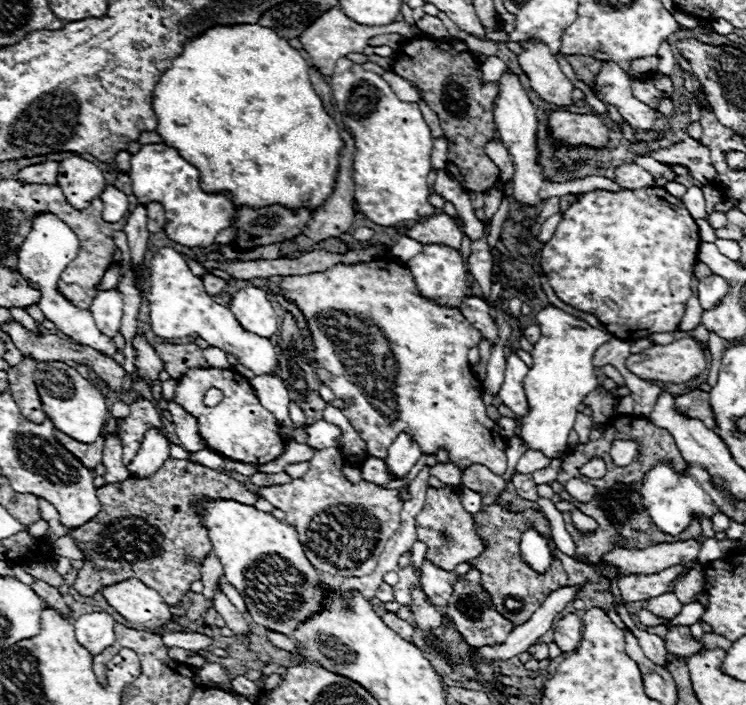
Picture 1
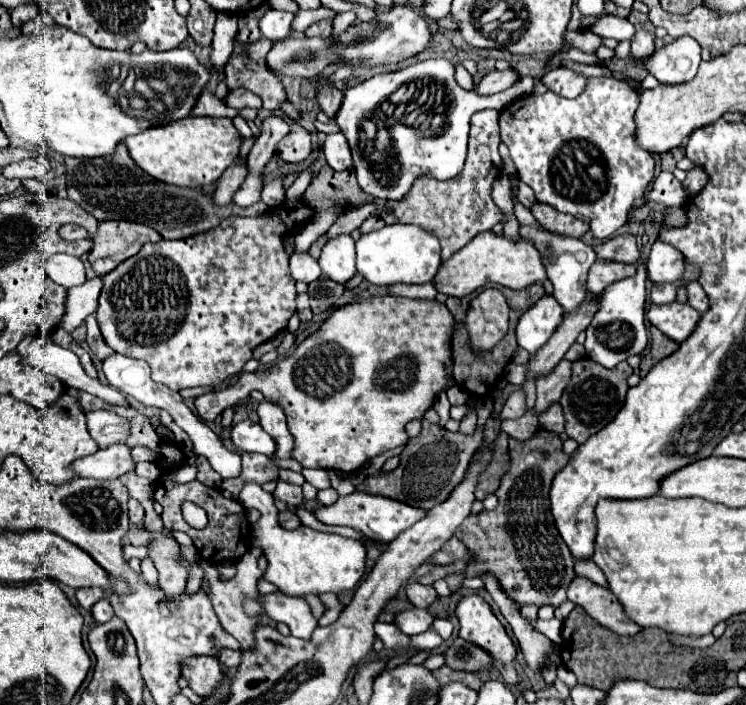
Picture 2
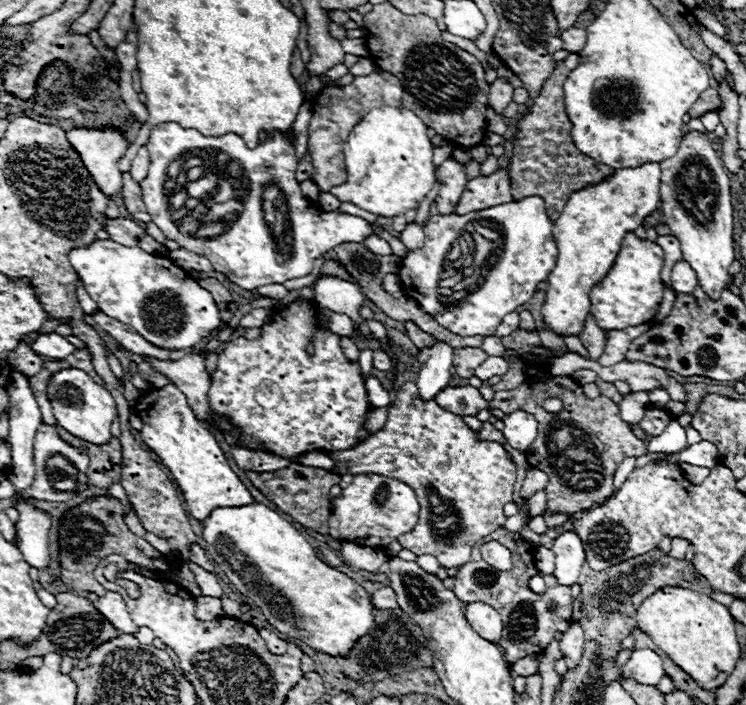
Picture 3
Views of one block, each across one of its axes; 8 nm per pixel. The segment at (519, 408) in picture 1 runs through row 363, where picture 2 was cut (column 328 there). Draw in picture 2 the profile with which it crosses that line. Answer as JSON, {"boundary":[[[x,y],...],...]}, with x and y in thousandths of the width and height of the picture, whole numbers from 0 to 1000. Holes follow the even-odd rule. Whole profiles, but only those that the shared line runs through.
{"boundary":[[[466,701],[466,704],[456,704],[450,715],[445,718],[432,718],[421,723],[424,735],[437,740],[437,743],[458,743],[458,746],[469,746],[477,755],[485,755],[491,763],[501,766],[501,769],[525,769],[536,755],[542,755],[544,749],[555,746],[560,738],[566,738],[574,726],[558,718],[547,718],[536,709],[525,709],[525,706],[515,706],[515,704],[499,704],[499,701]]]}

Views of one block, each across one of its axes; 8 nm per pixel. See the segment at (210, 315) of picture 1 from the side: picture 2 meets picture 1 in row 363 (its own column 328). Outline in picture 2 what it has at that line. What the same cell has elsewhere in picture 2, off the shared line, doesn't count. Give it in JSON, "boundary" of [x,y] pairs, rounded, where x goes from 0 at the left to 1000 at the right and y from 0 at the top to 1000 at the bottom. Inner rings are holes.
{"boundary":[[[456,332],[450,338],[442,338],[432,349],[426,374],[442,397],[448,397],[453,403],[464,403],[477,389],[475,338],[469,332]]]}

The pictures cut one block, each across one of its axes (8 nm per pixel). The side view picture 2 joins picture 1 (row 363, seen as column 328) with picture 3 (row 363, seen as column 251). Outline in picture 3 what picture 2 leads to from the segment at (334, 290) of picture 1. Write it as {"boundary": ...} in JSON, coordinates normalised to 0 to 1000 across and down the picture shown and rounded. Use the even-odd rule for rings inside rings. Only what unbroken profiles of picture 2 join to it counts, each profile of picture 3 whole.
{"boundary":[[[504,496],[501,499],[501,522],[504,525],[512,525],[512,528],[523,528],[525,525],[523,505],[517,499],[512,499],[512,496]]]}

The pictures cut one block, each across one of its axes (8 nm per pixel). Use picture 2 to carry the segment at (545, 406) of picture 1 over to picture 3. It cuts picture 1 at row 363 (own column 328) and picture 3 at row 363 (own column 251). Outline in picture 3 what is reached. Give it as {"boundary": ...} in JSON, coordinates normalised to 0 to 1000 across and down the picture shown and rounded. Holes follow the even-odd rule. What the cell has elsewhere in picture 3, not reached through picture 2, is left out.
{"boundary":[[[654,505],[654,511],[635,525],[635,533],[643,539],[654,539],[660,533],[673,533],[678,528],[681,528],[681,516],[676,516],[673,505]]]}

